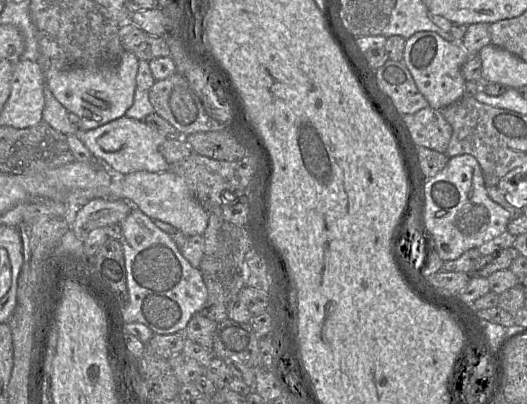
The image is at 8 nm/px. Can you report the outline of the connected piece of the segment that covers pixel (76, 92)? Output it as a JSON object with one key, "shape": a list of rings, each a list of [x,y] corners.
{"shape":[[[124,51],[118,61],[78,65],[69,69],[47,68],[45,84],[54,97],[80,118],[80,128],[91,130],[125,116],[133,104],[137,87],[139,59],[132,51]]]}

